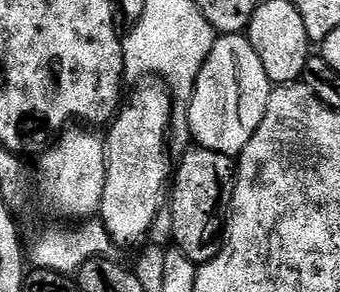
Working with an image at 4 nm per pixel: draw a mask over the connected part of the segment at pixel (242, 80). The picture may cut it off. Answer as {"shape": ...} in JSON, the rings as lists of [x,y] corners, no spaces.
{"shape":[[[218,35],[211,46],[211,54],[207,54],[207,62],[203,62],[203,70],[199,70],[189,103],[189,130],[192,139],[207,150],[236,157],[245,149],[247,142],[251,142],[251,134],[259,130],[259,122],[263,122],[263,114],[267,114],[267,102],[273,89],[274,85],[270,84],[267,70],[263,70],[263,62],[259,62],[259,54],[255,54],[255,46],[251,46],[248,35]]]}

